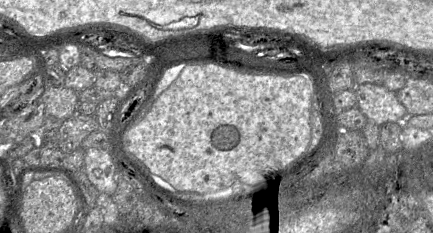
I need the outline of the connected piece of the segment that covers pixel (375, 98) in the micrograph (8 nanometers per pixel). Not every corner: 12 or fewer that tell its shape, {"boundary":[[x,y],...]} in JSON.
{"boundary":[[383,84],[356,85],[357,107],[381,126],[408,115]]}

